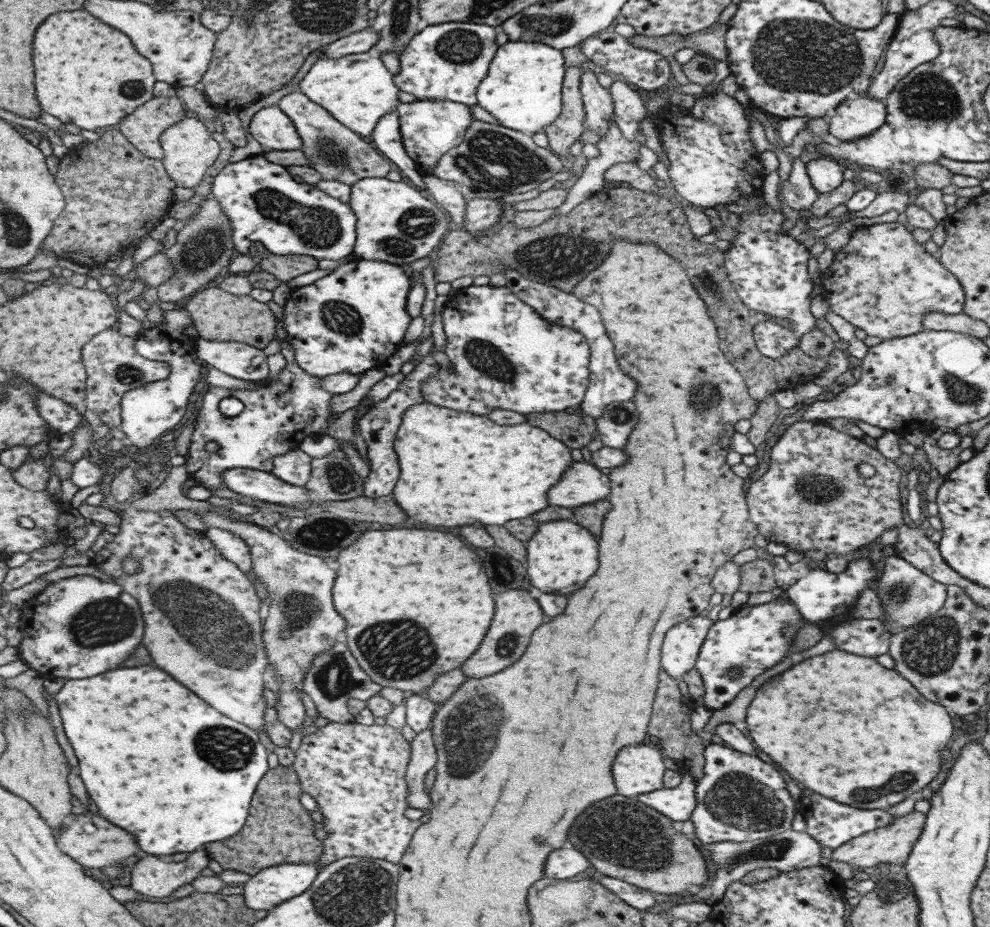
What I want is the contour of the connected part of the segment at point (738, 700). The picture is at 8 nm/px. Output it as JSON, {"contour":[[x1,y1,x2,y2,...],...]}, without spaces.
{"contour":[[789,657,767,669,756,676,749,686,740,690,735,698,725,707,711,711,708,722,704,725,702,732,712,735,719,724,734,724,745,719,746,708,754,697,756,688,768,678,777,675,792,665]]}

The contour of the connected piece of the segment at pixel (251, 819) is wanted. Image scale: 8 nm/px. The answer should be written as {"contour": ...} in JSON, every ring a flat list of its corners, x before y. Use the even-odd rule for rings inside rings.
{"contour":[[277,765,273,769,267,769,253,792,248,816,239,831,239,841,236,840,236,835,233,835,220,841,207,843,203,846,203,850,211,860,218,862,223,869,229,869,229,866,225,866,225,864,229,863,232,858,231,847,233,846,245,850,245,854,241,854,241,856,247,856,247,850,251,850,251,854,255,854,255,870,281,863,315,862,322,851,321,840,313,835,314,822,309,817,308,811,299,803,301,792,297,775,291,766],[267,846,269,846,269,850,267,850],[261,852,269,854,269,856,261,858]]}

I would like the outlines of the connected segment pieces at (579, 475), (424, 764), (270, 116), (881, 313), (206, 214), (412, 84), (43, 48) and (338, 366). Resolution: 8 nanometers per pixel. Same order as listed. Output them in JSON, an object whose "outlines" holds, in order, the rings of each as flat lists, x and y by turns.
{"outlines":[[[586,461,571,462,561,480,547,490,547,502,553,506,573,508,607,498,609,480,599,469]],[[430,729,415,734,410,742,410,759,404,774,408,807,425,813,430,807,430,798,425,794,425,775,436,765,432,739]],[[276,106,263,107,255,112,247,132,267,150,295,150,301,144,293,123]],[[900,219,891,223,873,224,853,232,847,244,834,252,833,262,820,277,823,288,821,297,827,302,829,311,863,330,867,336,878,336,883,340,901,338,923,331,921,320,929,312,947,315,963,313,964,292,959,281,935,257,925,252,923,245,915,243]],[[209,196,199,206,191,222,187,222,176,232,175,244,161,252,174,273,155,287,158,299,161,302,179,302,181,298,189,298,200,288,214,284,218,280,219,270,227,266,236,255,231,244,231,236,229,220,223,216,217,200]],[[445,21,439,24,422,24,420,31,405,44,400,54,399,72,392,75,393,84,416,100,450,100,467,106,476,104,477,85,486,75,489,63,496,48,493,27,486,24,473,24,473,21]],[[61,12,41,24,35,40,35,68,37,68,37,98,45,112,59,116,67,124,77,124,80,129,97,130,103,126,118,126,151,99,151,86,156,77,151,74,149,61,135,50,131,38,121,30,111,28,93,14]],[[353,258,347,263,339,265,337,269,315,280,309,285,290,289,289,297,282,306,284,317,282,326,284,327,286,334,284,340,290,343,292,353,294,354,294,361,297,363,297,366,311,376,319,377,341,373,359,376,369,369,381,369,385,360,387,360,387,358,403,344,401,341,403,340,403,334,405,334,405,329,412,320,411,317,405,313,404,309,406,296,412,285,413,282,408,270,397,264,389,264,381,260,361,260]]]}

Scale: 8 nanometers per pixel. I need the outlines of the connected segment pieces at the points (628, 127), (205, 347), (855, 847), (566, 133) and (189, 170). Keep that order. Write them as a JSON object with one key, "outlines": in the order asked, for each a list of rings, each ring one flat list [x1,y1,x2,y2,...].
{"outlines":[[[613,81,609,91,614,106,612,120,621,136,631,142,633,134,638,130,639,121,645,116,655,118,659,111,656,114,646,112,641,91,630,89,627,83]],[[199,337,196,351,209,366,232,377,263,381,268,375,266,354,242,342,211,342]],[[911,811,902,817,893,819,887,826,875,828,848,840,845,844,827,851,826,855,830,860,845,862,857,869,863,869,873,865,896,864,901,868,908,857,909,851,921,834,921,829,926,815,917,811]],[[583,64,571,65,564,69,560,90,560,113,553,122,542,128,548,140,547,148,557,155,569,154,569,146,583,131,584,110,580,95,582,72]],[[186,116,180,120,181,124,173,124,165,136,160,136,160,144,165,144,165,160,162,160,164,171,177,187,193,189,201,180,205,170,215,162,219,154,219,146,211,137,201,119,195,116]]]}

